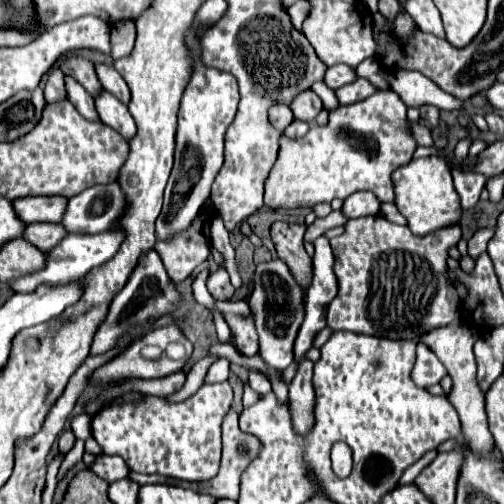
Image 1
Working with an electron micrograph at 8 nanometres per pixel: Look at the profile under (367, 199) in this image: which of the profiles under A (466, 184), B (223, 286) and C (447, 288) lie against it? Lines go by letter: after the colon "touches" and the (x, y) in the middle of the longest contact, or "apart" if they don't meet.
A: apart
B: apart
C: touches (363, 216)

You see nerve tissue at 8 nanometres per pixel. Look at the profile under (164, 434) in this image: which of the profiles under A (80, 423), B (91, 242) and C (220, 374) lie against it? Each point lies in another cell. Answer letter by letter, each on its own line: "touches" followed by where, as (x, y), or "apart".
A: touches (91, 426)
B: apart
C: touches (215, 382)

